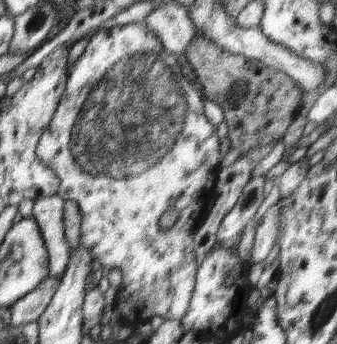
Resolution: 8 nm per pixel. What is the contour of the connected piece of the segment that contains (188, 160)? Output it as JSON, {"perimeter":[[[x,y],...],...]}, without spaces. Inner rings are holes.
{"perimeter":[[[143,24],[115,25],[110,28],[98,30],[92,35],[85,52],[73,63],[68,74],[66,89],[52,117],[39,139],[36,155],[60,178],[60,185],[56,192],[63,199],[71,199],[77,202],[82,219],[80,224],[80,246],[89,250],[91,258],[96,266],[105,271],[119,270],[121,273],[121,285],[118,287],[114,313],[110,324],[118,328],[121,325],[131,325],[134,328],[148,322],[153,316],[162,316],[164,320],[181,320],[187,310],[194,284],[198,264],[195,261],[195,246],[193,235],[203,222],[208,213],[207,204],[215,199],[215,181],[221,170],[220,140],[216,133],[215,125],[211,124],[204,114],[204,95],[202,91],[195,89],[187,79],[186,74],[191,70],[185,54],[168,54],[162,46],[161,40],[151,32],[150,28]],[[175,209],[179,212],[177,221],[169,229],[160,228],[159,218],[167,210]]]}

